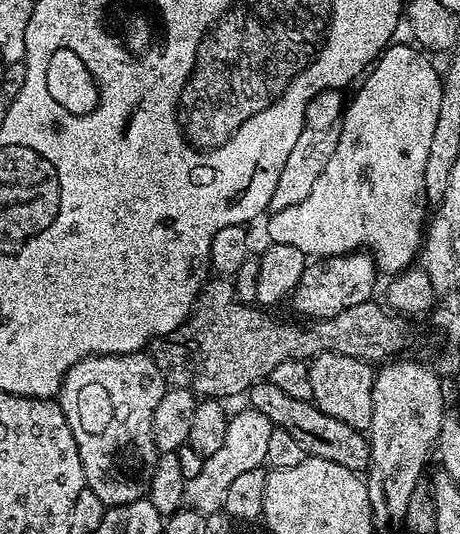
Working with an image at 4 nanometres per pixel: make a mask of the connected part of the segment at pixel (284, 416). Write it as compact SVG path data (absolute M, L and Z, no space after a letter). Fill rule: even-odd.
M259 380L245 393L249 399L248 406L269 417L272 426L285 429L292 434L308 456L312 458L333 461L334 464L345 465L354 472L366 470L370 463L370 442L368 438L355 427L345 425L335 417L329 417L314 402L294 400L287 396L271 380Z

